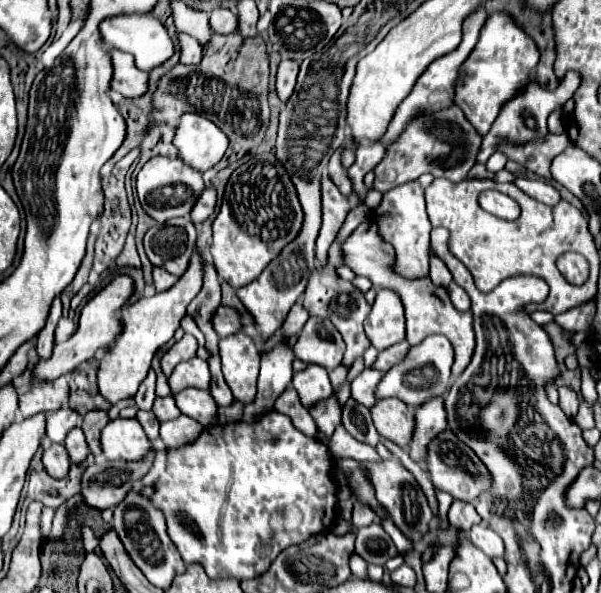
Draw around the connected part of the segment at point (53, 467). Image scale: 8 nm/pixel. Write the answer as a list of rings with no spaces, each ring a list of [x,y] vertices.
[[[50,444],[42,454],[42,462],[52,478],[64,478],[68,474],[70,458],[66,454],[64,444]]]

